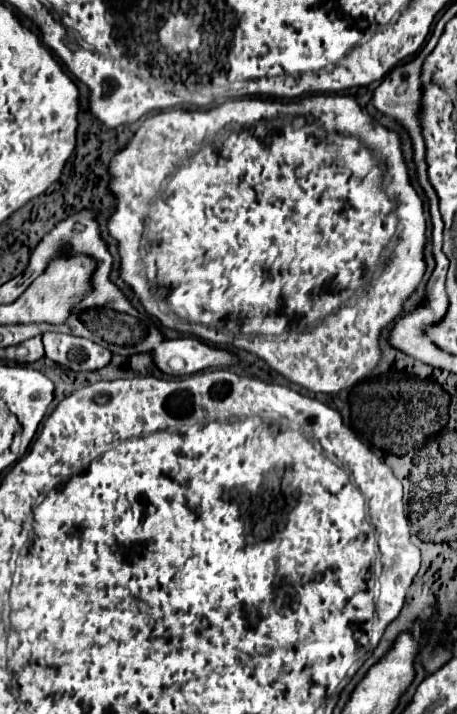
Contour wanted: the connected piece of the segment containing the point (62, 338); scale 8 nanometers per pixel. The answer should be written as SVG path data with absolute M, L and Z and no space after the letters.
M61 332L43 334L45 356L71 370L99 370L109 364L111 352L87 338Z

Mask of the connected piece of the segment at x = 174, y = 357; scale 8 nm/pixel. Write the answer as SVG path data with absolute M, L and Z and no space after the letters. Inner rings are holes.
M175 338L161 342L153 350L153 362L169 376L185 376L211 366L231 366L237 358L227 350L211 348L197 338Z

